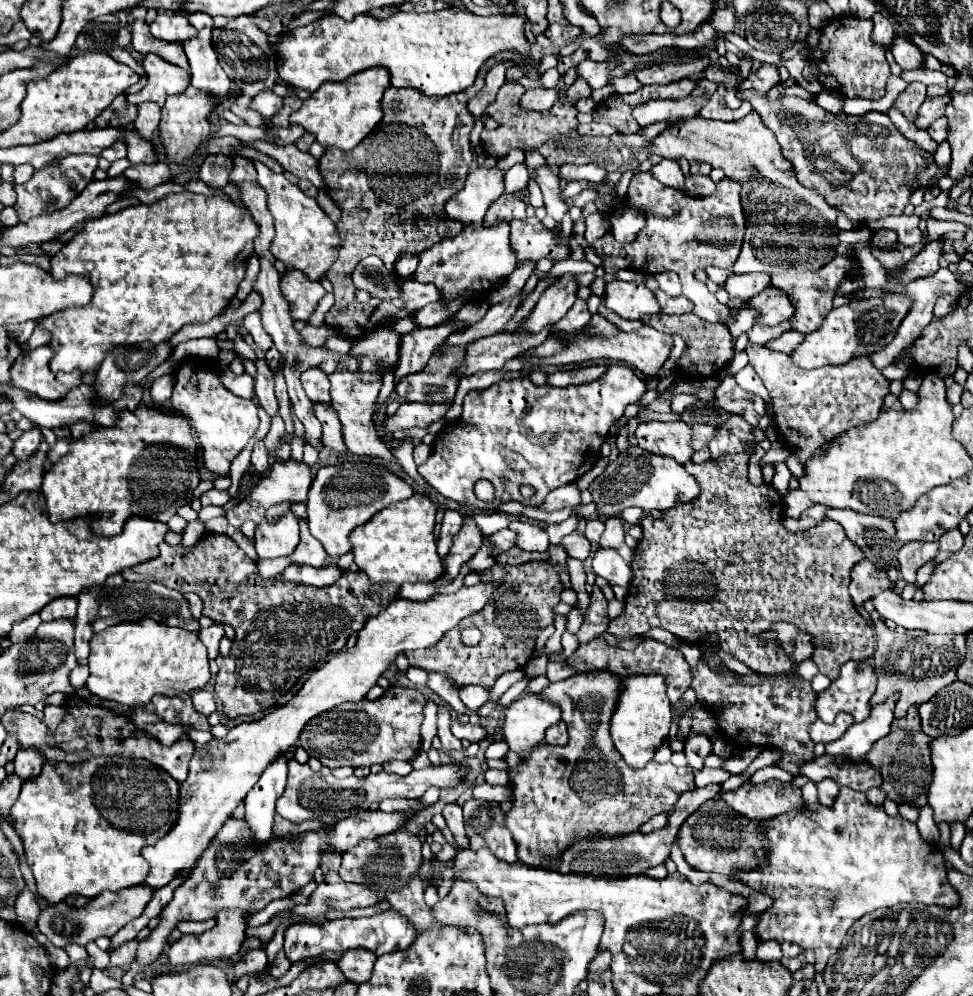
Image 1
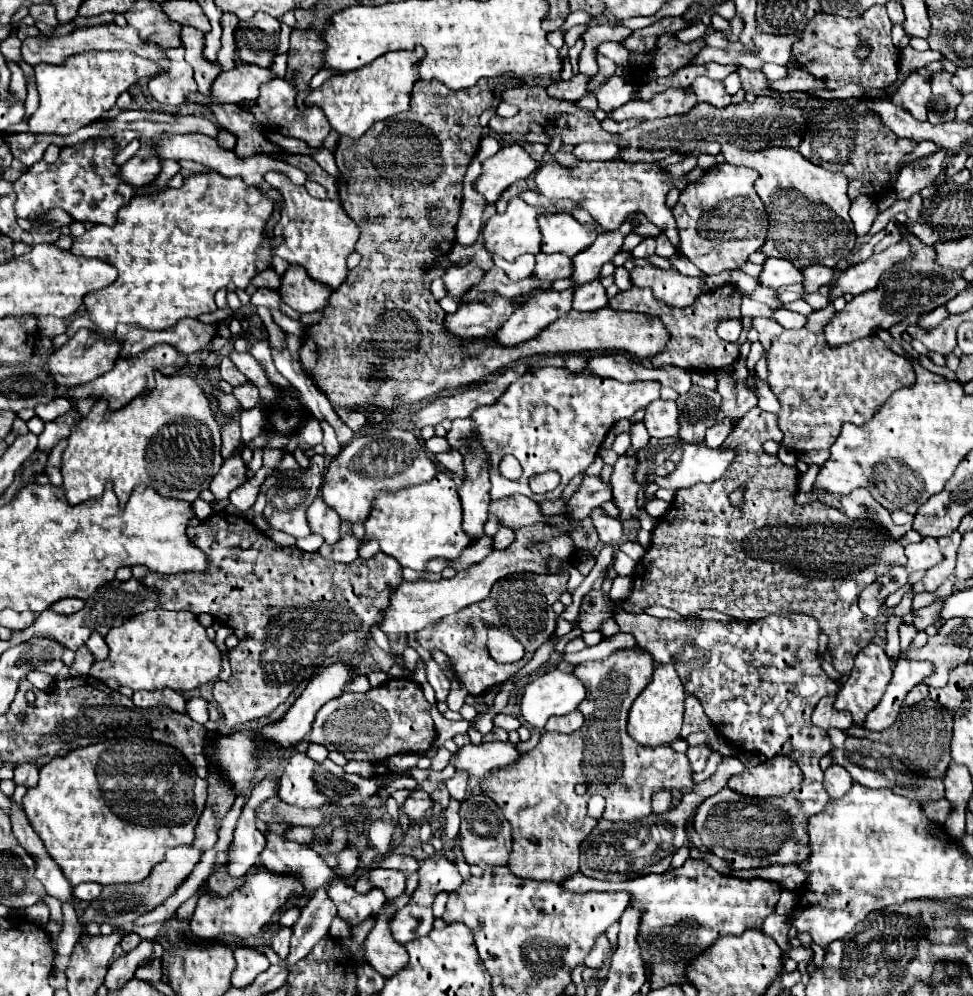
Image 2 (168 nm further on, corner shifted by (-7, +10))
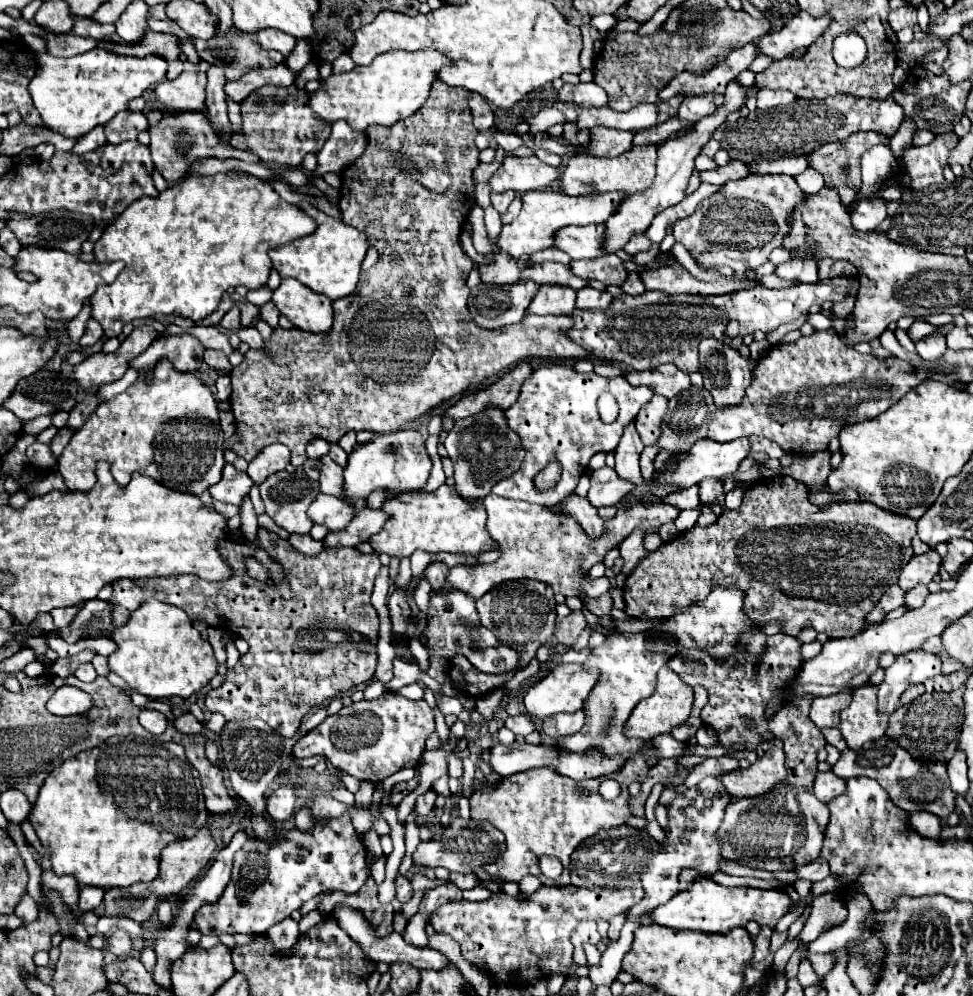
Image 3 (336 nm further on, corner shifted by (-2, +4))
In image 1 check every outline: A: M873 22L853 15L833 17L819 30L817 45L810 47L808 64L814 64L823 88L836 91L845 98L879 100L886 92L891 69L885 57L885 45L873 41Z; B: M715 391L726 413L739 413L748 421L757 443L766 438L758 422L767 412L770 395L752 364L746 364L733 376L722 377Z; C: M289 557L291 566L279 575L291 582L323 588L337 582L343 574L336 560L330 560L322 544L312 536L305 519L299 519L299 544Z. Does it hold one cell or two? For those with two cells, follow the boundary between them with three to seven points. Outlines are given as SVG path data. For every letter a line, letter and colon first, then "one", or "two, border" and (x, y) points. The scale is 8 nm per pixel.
A: one
B: two, border (734, 375), (735, 381), (742, 388), (759, 395), (767, 404)
C: two, border (330, 561), (319, 567), (308, 563), (292, 563)

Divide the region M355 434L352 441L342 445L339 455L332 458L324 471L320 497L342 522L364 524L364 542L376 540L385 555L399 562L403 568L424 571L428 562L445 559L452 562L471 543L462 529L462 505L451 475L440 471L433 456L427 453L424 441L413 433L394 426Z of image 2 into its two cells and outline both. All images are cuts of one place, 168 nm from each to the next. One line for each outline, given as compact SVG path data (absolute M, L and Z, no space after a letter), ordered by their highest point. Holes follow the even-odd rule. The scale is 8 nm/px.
M394 426L371 431L375 434L368 432L355 434L352 441L342 445L339 455L332 458L324 471L320 488L320 497L329 509L335 511L342 522L353 525L367 521L382 491L395 493L400 488L425 484L439 471L433 456L427 453L424 441L413 433Z
M440 470L425 484L400 488L395 493L382 491L364 527L364 542L376 540L382 553L403 568L417 571L426 570L428 562L436 559L451 563L472 541L462 529L462 505L455 482Z

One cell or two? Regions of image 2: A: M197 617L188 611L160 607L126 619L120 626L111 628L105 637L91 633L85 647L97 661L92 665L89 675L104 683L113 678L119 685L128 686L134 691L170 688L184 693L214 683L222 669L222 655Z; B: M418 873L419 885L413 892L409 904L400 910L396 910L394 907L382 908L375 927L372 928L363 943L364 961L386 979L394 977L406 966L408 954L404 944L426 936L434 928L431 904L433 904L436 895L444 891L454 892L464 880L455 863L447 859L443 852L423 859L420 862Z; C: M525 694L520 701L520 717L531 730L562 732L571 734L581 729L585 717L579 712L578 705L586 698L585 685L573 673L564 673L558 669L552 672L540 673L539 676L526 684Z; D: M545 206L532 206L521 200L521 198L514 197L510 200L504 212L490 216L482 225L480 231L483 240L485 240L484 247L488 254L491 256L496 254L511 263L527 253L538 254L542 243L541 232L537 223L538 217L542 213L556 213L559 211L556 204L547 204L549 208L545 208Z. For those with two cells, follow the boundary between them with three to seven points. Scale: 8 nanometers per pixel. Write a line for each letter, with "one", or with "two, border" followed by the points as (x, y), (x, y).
A: two, border (104, 637), (107, 647), (106, 656), (97, 661)
B: two, border (396, 910), (387, 922), (388, 928), (392, 937), (403, 944)
C: two, border (577, 709), (573, 709), (563, 715), (553, 715), (545, 723), (544, 729)
D: one

